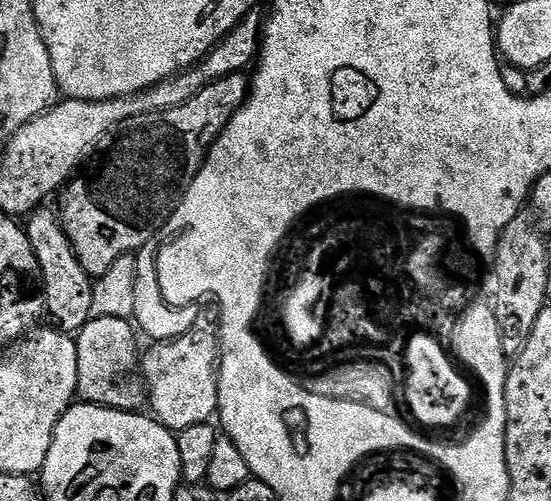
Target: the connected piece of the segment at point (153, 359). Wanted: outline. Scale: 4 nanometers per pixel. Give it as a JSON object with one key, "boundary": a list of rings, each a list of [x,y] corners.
{"boundary":[[[191,328],[189,333],[174,338],[173,341],[160,341],[151,344],[151,349],[141,358],[141,370],[148,388],[148,405],[154,408],[163,430],[177,431],[207,424],[218,411],[218,367],[220,364],[220,337],[217,332],[209,333],[206,329]]]}

